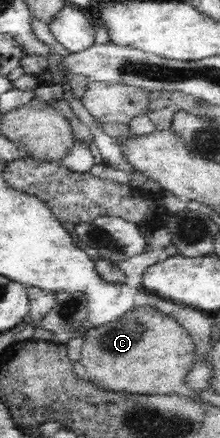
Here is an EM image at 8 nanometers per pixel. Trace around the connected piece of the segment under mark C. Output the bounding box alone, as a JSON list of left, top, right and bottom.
[80,304,196,394]

